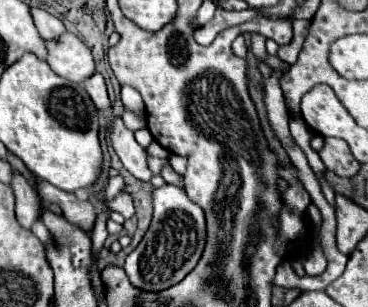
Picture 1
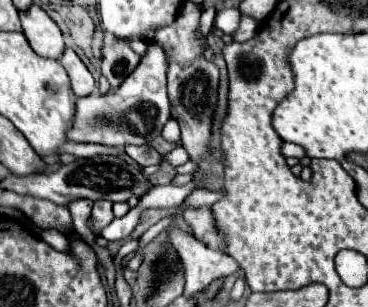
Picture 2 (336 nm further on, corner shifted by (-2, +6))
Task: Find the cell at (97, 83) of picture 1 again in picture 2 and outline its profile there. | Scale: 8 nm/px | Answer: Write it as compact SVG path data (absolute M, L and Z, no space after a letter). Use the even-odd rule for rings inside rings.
M66 47L64 55L60 57L60 63L64 65L64 69L70 75L72 91L76 93L76 97L86 97L96 91L96 81L94 81L92 73L86 69L86 65L80 61L80 57L72 49Z

